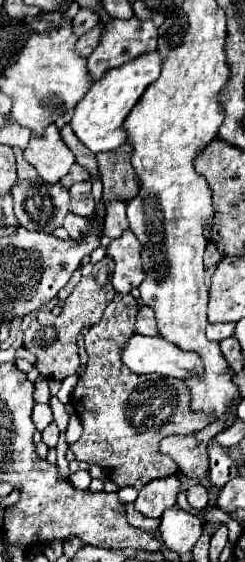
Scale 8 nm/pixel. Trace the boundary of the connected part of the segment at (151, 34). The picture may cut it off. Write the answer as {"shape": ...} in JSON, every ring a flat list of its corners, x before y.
{"shape":[[139,18,111,20,105,24,101,44,89,56,89,72,93,80,99,80,113,66,121,66,145,52,157,48,157,28,151,22]]}

